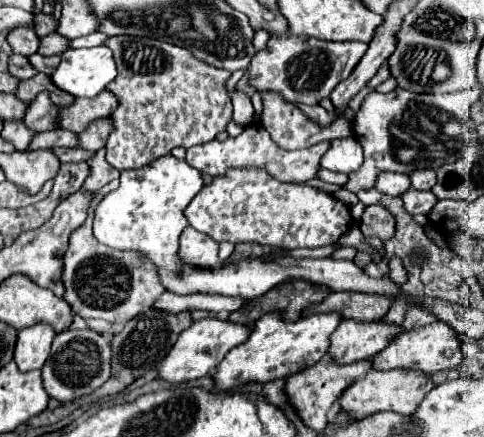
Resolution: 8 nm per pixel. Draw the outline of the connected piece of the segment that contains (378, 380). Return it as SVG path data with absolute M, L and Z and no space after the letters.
M370 370L364 378L356 380L352 386L348 386L342 396L338 398L340 408L350 414L350 418L366 418L368 414L390 410L402 416L414 414L422 398L432 390L434 384L430 384L426 374L414 374L414 370L388 370L388 372L378 372Z

